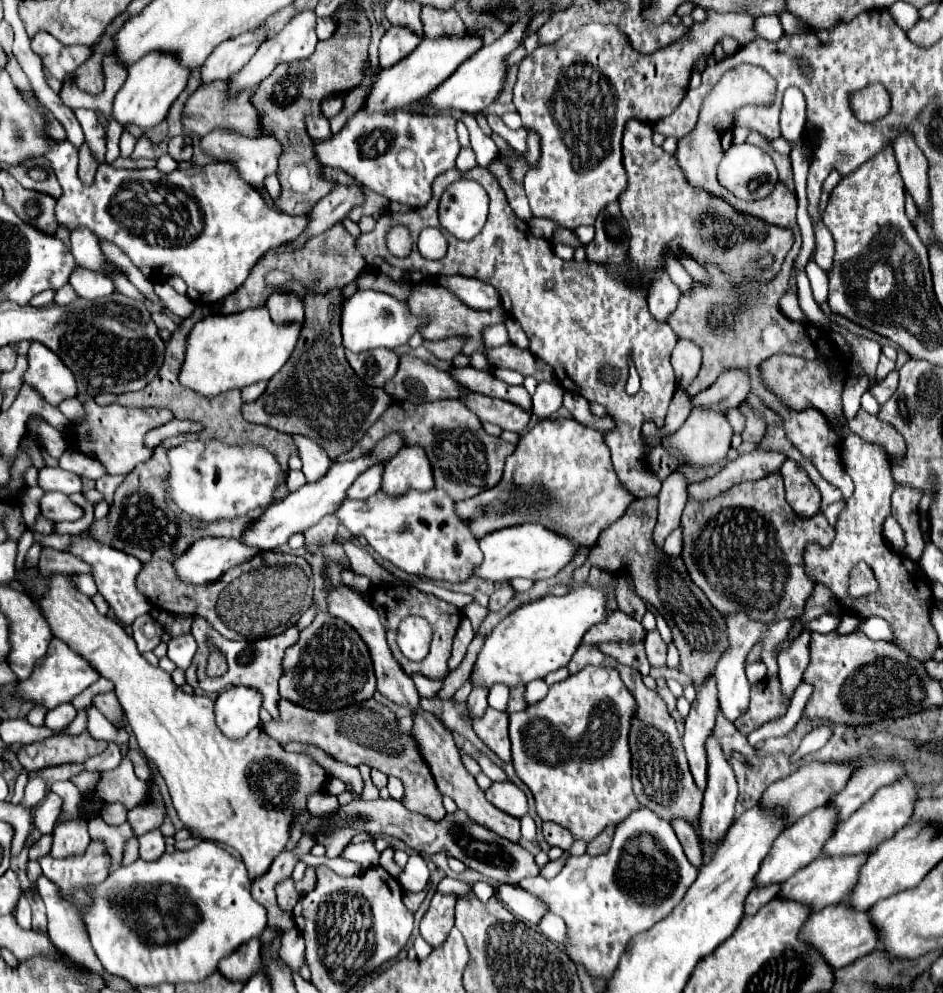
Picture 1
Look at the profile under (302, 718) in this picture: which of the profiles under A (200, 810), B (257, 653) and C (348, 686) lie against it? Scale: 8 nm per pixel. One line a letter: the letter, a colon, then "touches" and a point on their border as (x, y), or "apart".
A: touches (270, 735)
B: touches (278, 711)
C: touches (323, 710)

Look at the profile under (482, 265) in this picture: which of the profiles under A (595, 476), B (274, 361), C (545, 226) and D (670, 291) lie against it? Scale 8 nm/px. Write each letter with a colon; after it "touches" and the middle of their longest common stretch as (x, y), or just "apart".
A: touches (614, 469)
B: touches (239, 311)
C: touches (533, 233)
D: touches (652, 317)

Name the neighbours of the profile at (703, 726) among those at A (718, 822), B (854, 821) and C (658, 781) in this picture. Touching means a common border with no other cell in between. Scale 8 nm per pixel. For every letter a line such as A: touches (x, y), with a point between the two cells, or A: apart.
A: touches (706, 760)
B: apart
C: touches (688, 766)

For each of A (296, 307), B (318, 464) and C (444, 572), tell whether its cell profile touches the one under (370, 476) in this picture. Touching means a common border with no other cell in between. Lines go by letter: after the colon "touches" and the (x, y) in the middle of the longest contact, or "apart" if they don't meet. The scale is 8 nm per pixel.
A: apart
B: apart
C: touches (363, 497)

